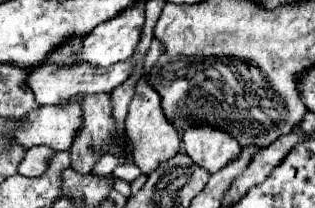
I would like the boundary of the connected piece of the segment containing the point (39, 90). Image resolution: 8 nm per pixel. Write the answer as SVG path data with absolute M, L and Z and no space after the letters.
M132 56L128 62L116 62L108 68L98 68L98 66L88 66L88 64L78 64L72 68L56 68L56 66L40 66L28 76L28 86L32 88L36 102L38 104L58 104L60 100L66 102L76 94L96 94L96 92L112 92L120 82L128 80L128 74L136 68L136 56Z

